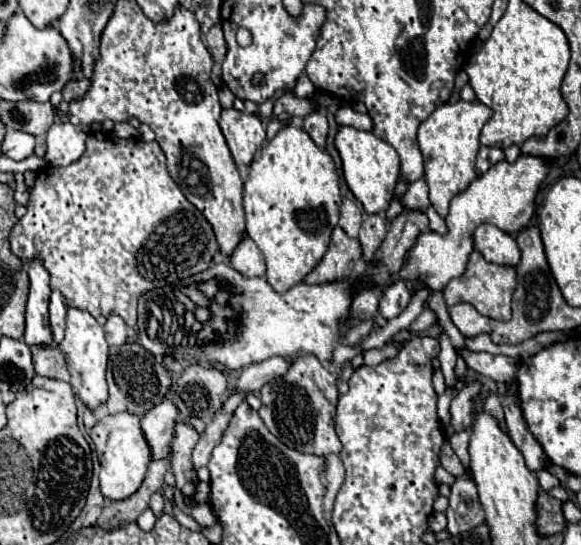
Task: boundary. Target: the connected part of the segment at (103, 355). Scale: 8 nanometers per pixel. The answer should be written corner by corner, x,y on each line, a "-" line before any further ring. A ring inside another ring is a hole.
68,308
66,316
66,336
58,344
60,352
64,354
66,366
70,370
70,384
80,396
80,400
90,408
96,410
98,406
108,400
108,384
106,384
106,364
108,364
108,342
104,338
102,326
90,316
88,312
82,312
78,308

